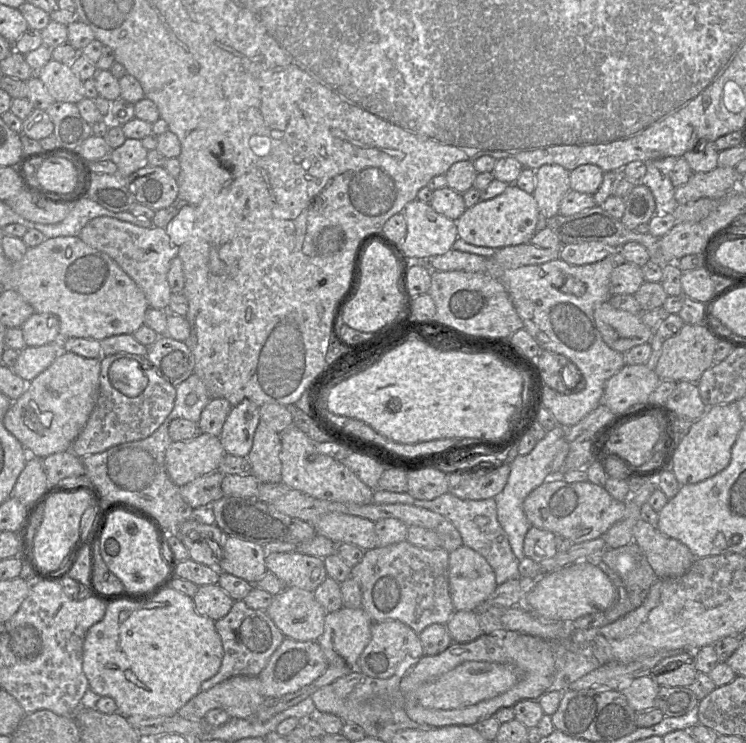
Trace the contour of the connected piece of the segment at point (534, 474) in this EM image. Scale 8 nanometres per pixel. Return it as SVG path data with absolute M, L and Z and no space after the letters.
M557 425L548 431L545 437L537 441L535 447L526 455L517 455L510 463L511 472L503 490L494 499L497 506L498 521L508 535L511 548L519 560L525 557L524 539L532 526L524 510L523 503L528 494L542 483L562 473L563 463L569 452L569 443L565 439L565 428Z

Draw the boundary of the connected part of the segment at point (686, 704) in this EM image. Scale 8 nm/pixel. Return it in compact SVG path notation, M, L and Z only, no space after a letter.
M660 686L655 699L655 707L660 709L665 717L680 717L689 713L698 706L700 700L689 687L685 686Z

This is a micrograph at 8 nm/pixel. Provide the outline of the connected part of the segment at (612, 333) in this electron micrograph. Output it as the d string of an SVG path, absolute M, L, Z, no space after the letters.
M609 302L596 305L594 320L605 343L621 353L636 345L649 343L654 335L640 315L617 309Z

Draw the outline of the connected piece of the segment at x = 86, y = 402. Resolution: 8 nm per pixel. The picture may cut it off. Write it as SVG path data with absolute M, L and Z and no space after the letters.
M61 350L53 363L31 380L26 391L12 402L4 415L5 428L24 446L30 456L45 458L51 454L70 450L96 405L99 374L99 358L85 358L76 353Z

